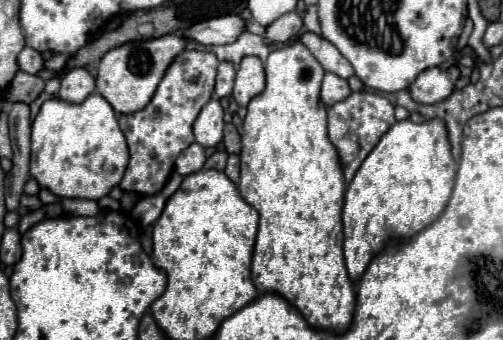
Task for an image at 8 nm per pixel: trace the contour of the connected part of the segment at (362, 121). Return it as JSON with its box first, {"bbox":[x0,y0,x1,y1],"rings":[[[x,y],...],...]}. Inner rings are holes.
{"bbox":[328,92,394,182],"rings":[[[352,92],[346,100],[328,108],[328,136],[338,148],[346,182],[350,182],[362,160],[376,146],[376,140],[394,124],[394,106],[376,92]]]}

